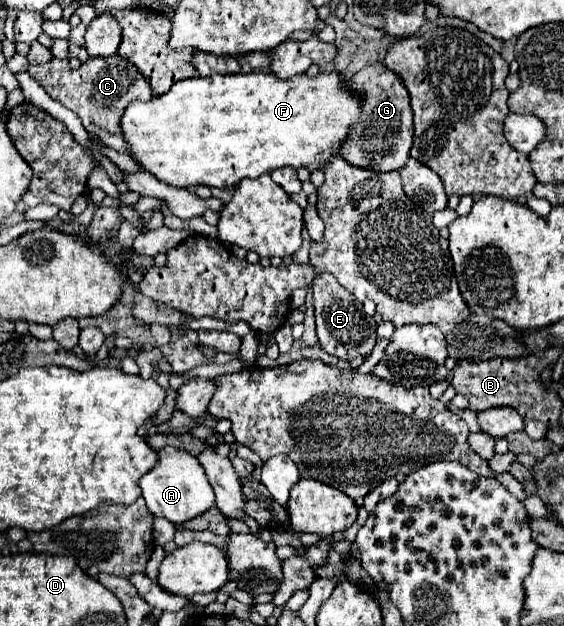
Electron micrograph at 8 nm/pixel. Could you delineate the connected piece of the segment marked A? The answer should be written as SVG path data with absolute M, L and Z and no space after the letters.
M166 446L158 450L158 464L138 480L148 510L172 524L184 524L214 506L214 490L200 466L200 462L180 448Z

